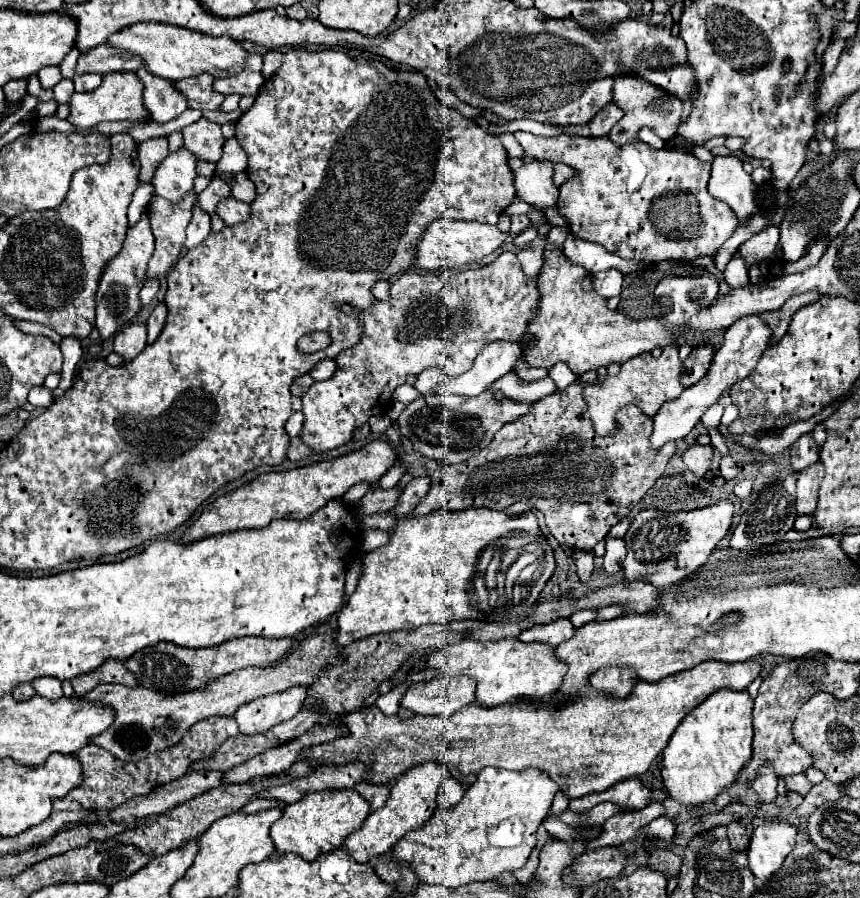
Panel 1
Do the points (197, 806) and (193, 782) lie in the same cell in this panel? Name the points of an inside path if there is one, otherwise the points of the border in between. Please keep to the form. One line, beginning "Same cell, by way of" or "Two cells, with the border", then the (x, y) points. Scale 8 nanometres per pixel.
Two cells, with the border (170, 810), (176, 807), (176, 805), (181, 805), (183, 802), (188, 801), (188, 799), (196, 797), (196, 795), (201, 795), (210, 789), (222, 786)

